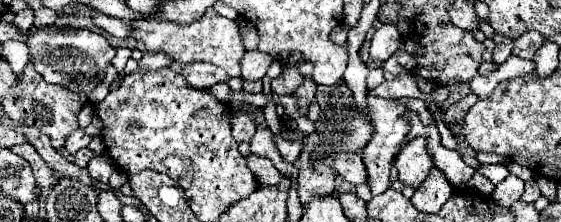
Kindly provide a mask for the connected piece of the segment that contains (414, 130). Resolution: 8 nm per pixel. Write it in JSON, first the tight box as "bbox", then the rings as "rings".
{"bbox":[406,112,474,186],"rings":[[[408,112],[410,120],[410,134],[406,140],[424,136],[428,140],[428,152],[432,154],[434,166],[444,172],[444,176],[450,180],[452,186],[462,186],[468,184],[470,178],[474,176],[474,170],[462,160],[462,156],[456,150],[448,150],[440,144],[440,134],[436,126],[424,126],[418,118],[418,114]]]}

